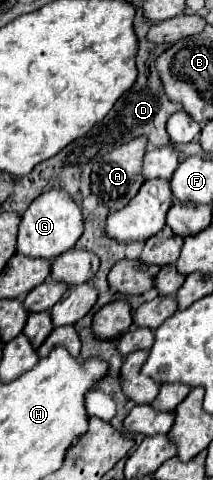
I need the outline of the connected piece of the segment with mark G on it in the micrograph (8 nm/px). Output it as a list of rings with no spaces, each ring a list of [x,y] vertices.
[[[48,190],[42,196],[38,196],[22,216],[18,232],[18,252],[34,258],[54,260],[62,252],[74,248],[82,232],[84,232],[84,216],[80,206],[72,200],[72,196],[66,190]]]

